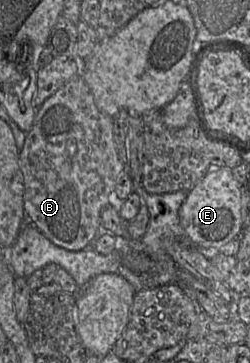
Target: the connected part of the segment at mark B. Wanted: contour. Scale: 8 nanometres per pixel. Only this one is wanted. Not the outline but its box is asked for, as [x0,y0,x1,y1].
[19,73,126,251]

